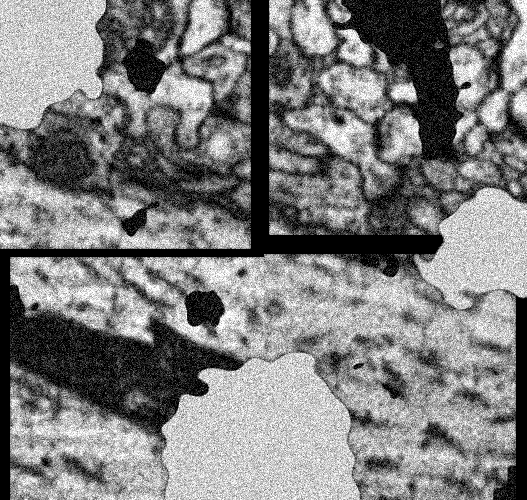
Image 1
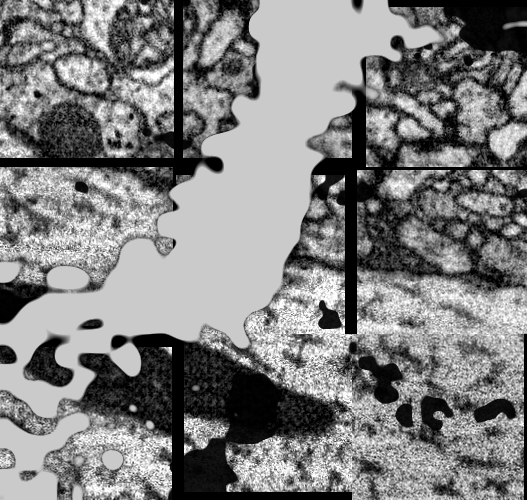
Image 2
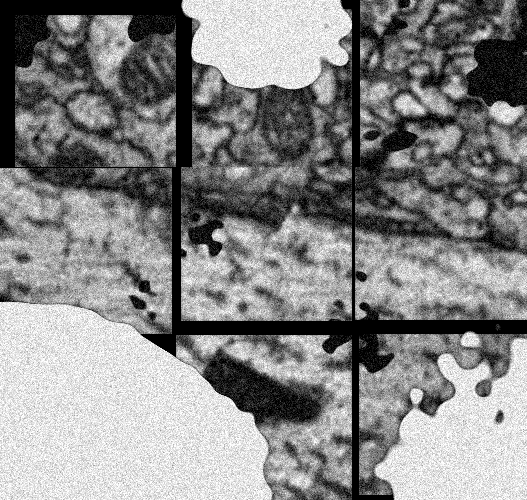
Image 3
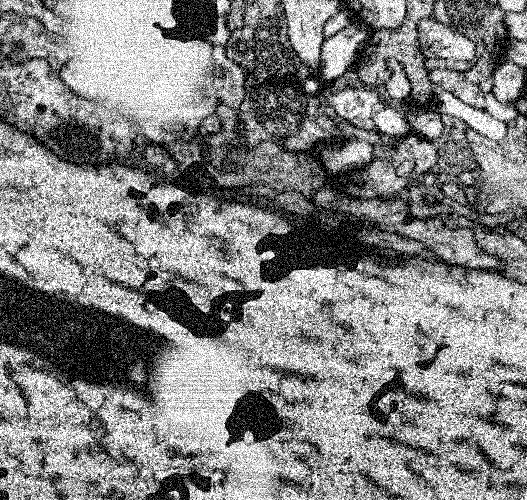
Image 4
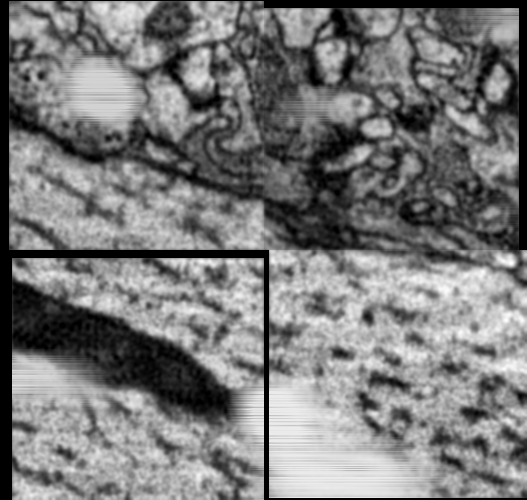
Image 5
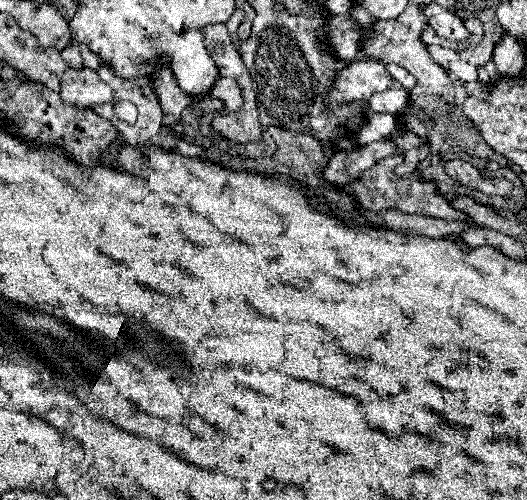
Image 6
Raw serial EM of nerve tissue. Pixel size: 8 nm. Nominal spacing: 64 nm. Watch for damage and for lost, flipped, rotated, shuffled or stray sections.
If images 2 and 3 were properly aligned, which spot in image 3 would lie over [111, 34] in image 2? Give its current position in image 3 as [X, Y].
[120, 75]

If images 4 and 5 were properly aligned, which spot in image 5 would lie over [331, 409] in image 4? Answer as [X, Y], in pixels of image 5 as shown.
[336, 406]

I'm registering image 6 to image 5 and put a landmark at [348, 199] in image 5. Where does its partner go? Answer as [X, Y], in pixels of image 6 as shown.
[361, 175]

